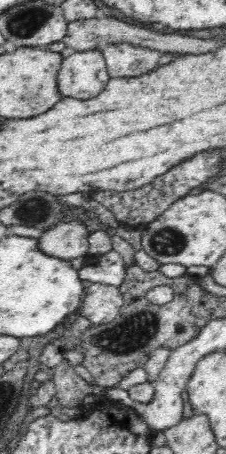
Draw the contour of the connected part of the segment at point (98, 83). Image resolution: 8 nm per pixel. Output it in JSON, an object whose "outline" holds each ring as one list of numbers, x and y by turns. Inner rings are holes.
{"outline":[[100,49,75,52,63,59,58,89,64,97,92,99,106,89,110,76]]}

